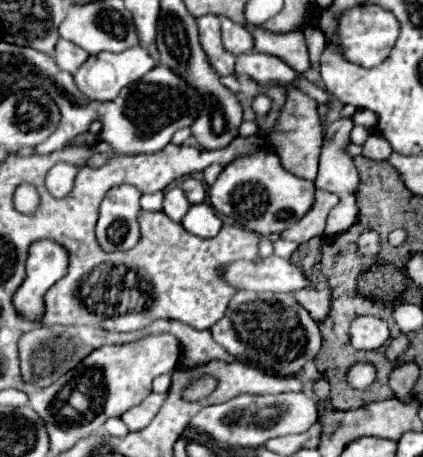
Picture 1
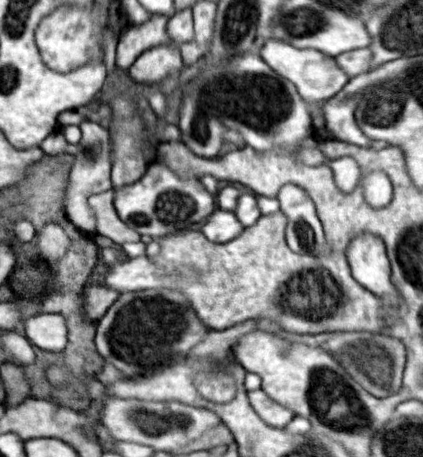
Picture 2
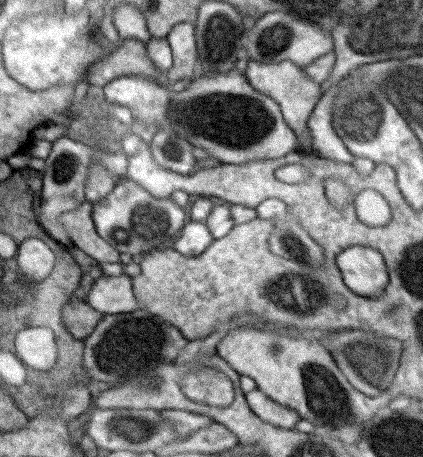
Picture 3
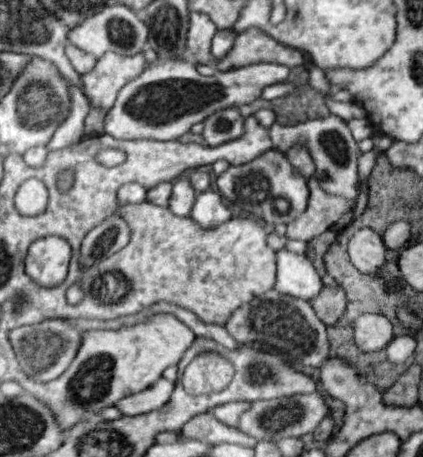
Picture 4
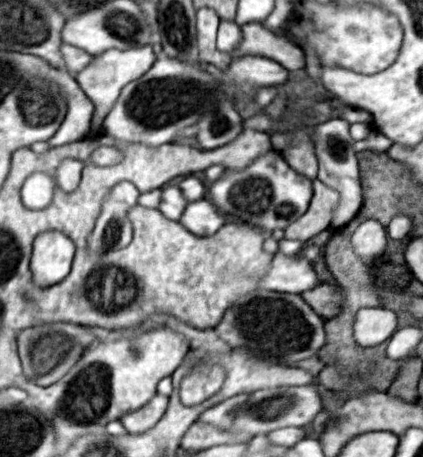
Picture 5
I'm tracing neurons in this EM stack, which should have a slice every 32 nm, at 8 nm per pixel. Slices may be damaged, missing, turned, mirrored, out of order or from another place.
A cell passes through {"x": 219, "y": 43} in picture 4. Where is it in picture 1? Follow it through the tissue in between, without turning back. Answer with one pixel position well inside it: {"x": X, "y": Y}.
{"x": 237, "y": 40}

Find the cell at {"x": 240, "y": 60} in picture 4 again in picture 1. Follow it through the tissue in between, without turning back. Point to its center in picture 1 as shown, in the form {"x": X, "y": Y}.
{"x": 290, "y": 47}

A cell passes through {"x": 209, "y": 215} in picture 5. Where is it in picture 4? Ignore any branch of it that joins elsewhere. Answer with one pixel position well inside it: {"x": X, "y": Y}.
{"x": 209, "y": 212}

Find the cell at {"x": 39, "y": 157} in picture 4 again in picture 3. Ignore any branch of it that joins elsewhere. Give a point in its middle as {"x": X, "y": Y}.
{"x": 363, "y": 167}

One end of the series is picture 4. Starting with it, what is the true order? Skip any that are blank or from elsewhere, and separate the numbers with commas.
4, 3, 5, 2, 1

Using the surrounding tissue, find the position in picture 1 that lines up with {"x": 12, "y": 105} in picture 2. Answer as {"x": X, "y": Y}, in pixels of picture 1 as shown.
{"x": 422, "y": 104}

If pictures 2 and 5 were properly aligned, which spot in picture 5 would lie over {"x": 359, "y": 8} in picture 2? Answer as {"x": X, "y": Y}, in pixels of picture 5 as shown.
{"x": 70, "y": 3}

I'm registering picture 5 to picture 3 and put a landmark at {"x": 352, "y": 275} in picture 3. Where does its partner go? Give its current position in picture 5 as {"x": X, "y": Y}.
{"x": 61, "y": 262}

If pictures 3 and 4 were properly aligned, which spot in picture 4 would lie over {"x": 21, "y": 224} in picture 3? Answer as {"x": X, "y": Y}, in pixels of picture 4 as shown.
{"x": 378, "y": 213}

